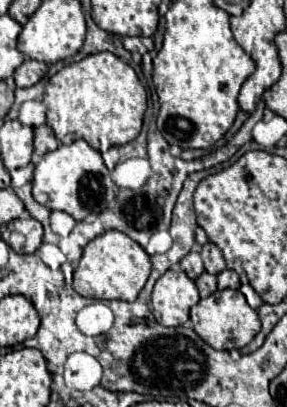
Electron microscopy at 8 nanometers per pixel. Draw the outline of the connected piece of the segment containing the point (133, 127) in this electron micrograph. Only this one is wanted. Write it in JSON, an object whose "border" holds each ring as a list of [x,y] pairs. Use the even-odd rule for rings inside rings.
{"border":[[[103,51],[57,71],[47,81],[43,105],[47,107],[47,125],[63,145],[85,139],[93,149],[103,153],[109,147],[125,145],[139,135],[147,109],[147,93],[127,63],[117,55]]]}

